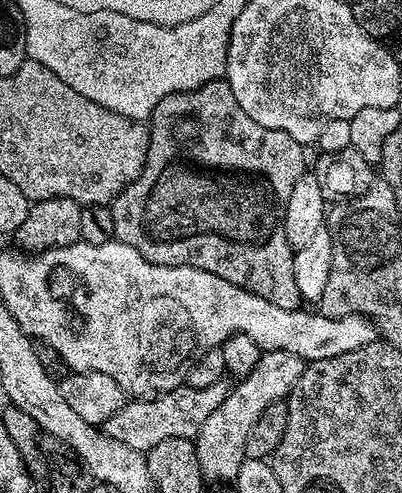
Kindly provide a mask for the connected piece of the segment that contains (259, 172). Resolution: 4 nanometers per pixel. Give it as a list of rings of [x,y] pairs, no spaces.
[[[225,79],[210,81],[188,93],[165,95],[151,113],[149,128],[149,151],[141,175],[110,204],[115,240],[158,265],[197,267],[221,275],[245,291],[259,293],[277,307],[300,308],[297,279],[293,277],[295,250],[285,235],[285,211],[293,186],[305,172],[301,142],[285,131],[261,127],[257,119],[249,119]]]

